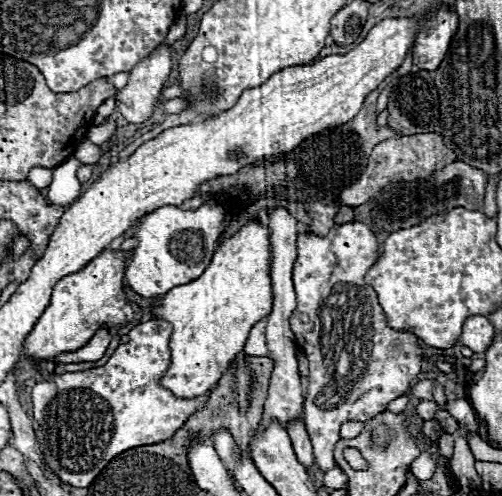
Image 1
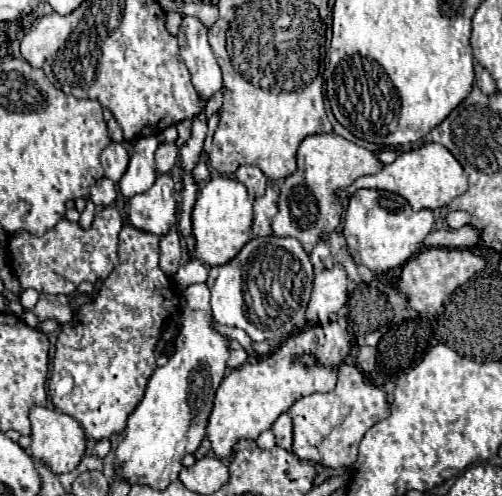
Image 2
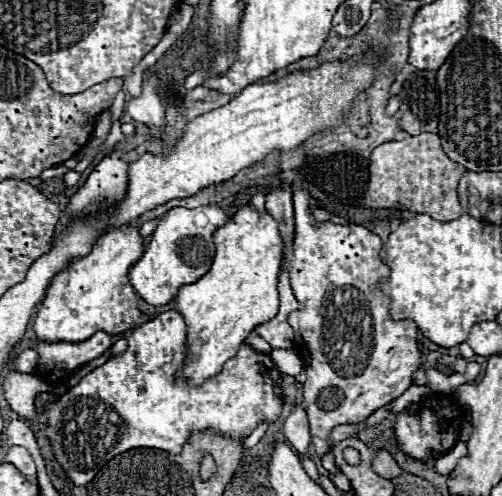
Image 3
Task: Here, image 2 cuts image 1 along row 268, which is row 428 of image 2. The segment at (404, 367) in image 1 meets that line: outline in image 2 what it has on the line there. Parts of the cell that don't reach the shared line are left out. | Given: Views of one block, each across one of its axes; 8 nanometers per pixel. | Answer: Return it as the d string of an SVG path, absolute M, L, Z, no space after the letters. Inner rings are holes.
M350 364L338 366L338 384L332 392L310 394L292 404L288 410L294 422L294 446L292 452L300 460L310 460L334 470L352 466L358 456L358 444L366 430L374 422L388 418L388 396L382 388L366 382L364 374Z

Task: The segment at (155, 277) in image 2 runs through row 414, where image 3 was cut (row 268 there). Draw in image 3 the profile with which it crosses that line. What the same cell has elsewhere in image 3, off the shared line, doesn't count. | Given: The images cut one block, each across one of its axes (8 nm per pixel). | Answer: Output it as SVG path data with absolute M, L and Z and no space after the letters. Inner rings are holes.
M134 224L108 230L98 238L92 252L74 260L72 266L54 276L34 320L34 332L40 342L84 342L98 330L122 334L136 326L140 310L136 292L128 280L128 270L144 252L144 238Z

